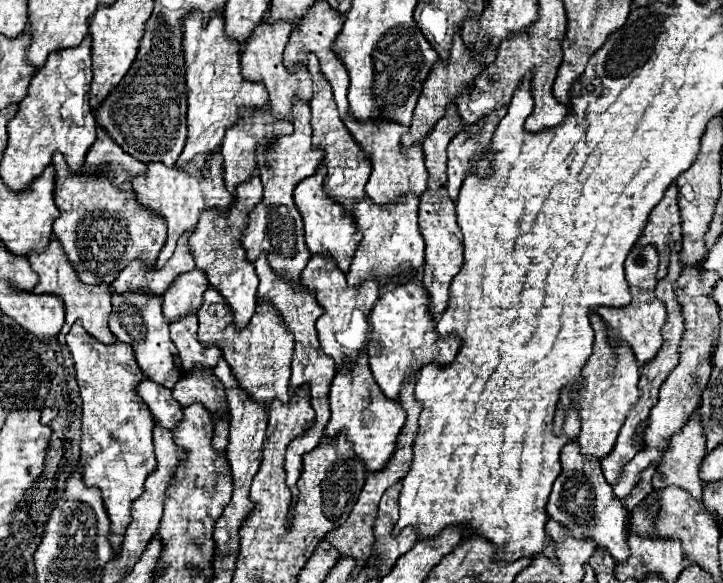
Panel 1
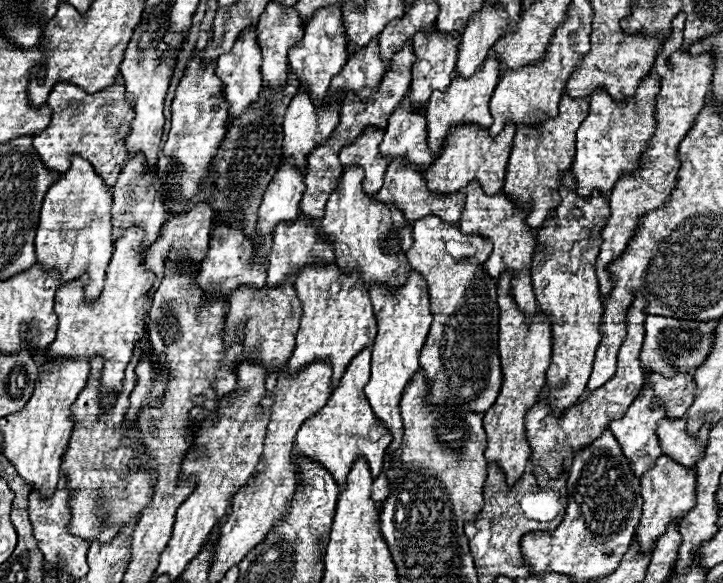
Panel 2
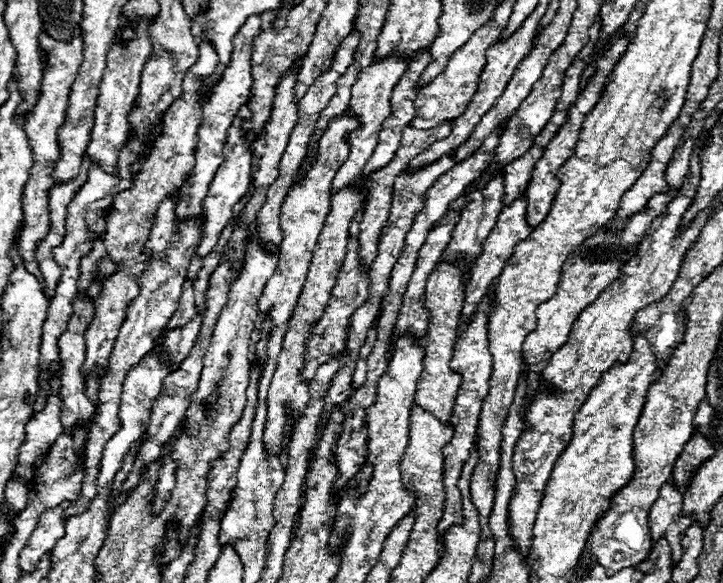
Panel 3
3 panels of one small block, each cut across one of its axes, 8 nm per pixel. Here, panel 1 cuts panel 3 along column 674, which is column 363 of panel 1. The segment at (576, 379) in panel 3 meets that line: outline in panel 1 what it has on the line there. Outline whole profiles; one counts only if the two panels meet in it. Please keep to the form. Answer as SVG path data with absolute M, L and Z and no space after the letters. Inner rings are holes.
M404 196L400 204L372 204L372 200L364 198L354 204L356 224L362 230L364 238L360 240L350 270L346 274L348 284L356 286L366 278L374 278L384 284L390 276L412 276L414 270L422 266L424 260L424 240L418 230L418 196ZM402 266L410 266L412 272L402 272Z

